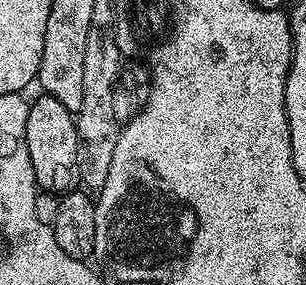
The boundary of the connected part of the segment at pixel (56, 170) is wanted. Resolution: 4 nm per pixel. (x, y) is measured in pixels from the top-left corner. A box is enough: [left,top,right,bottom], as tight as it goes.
[25,93,80,193]

